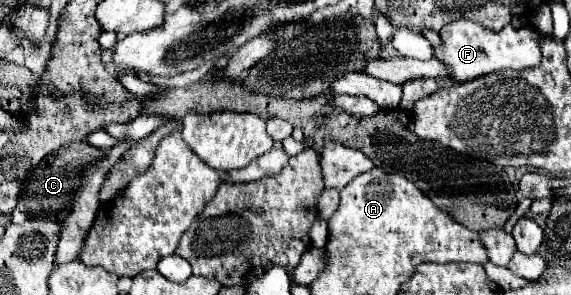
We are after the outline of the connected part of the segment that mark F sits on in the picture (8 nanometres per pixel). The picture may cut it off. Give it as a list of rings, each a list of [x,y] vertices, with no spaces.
[[[460,19],[452,21],[440,31],[442,37],[442,47],[434,49],[434,57],[444,61],[452,69],[452,79],[454,81],[466,81],[482,75],[490,75],[496,71],[512,69],[512,71],[522,71],[538,65],[542,61],[542,39],[554,37],[554,35],[544,35],[538,29],[532,29],[530,25],[524,25],[520,29],[514,29],[512,25],[506,25],[502,31],[490,31],[480,27],[478,23]]]

